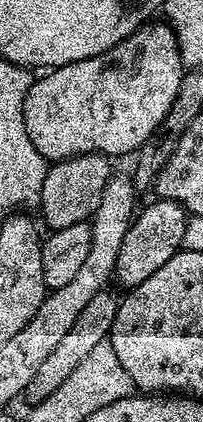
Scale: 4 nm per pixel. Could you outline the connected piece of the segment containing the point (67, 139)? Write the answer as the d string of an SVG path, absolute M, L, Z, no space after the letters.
M149 21L114 45L106 53L82 61L53 67L30 85L24 102L26 133L34 141L34 149L49 161L69 159L75 155L99 153L109 157L136 153L159 123L170 112L174 97L185 75L180 60L178 41L167 22Z

